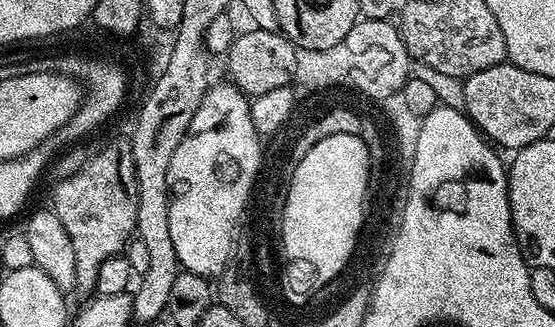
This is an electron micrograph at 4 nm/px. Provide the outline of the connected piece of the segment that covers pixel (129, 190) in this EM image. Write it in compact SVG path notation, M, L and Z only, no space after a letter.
M132 144L125 149L109 149L81 177L62 176L53 189L51 208L59 215L63 227L67 227L67 235L71 235L77 289L92 294L97 288L99 267L107 259L118 256L137 231L137 180Z

